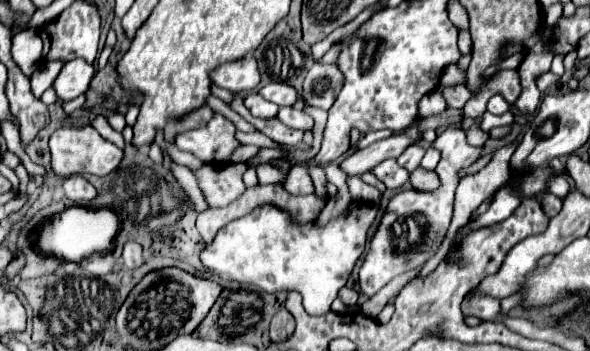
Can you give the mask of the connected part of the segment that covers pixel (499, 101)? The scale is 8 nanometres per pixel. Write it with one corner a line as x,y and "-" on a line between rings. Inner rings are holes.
492,97
490,101
488,101
488,111
490,113
494,113
494,115
502,115
502,113
506,113
510,109
510,103
506,103
504,101
504,97

